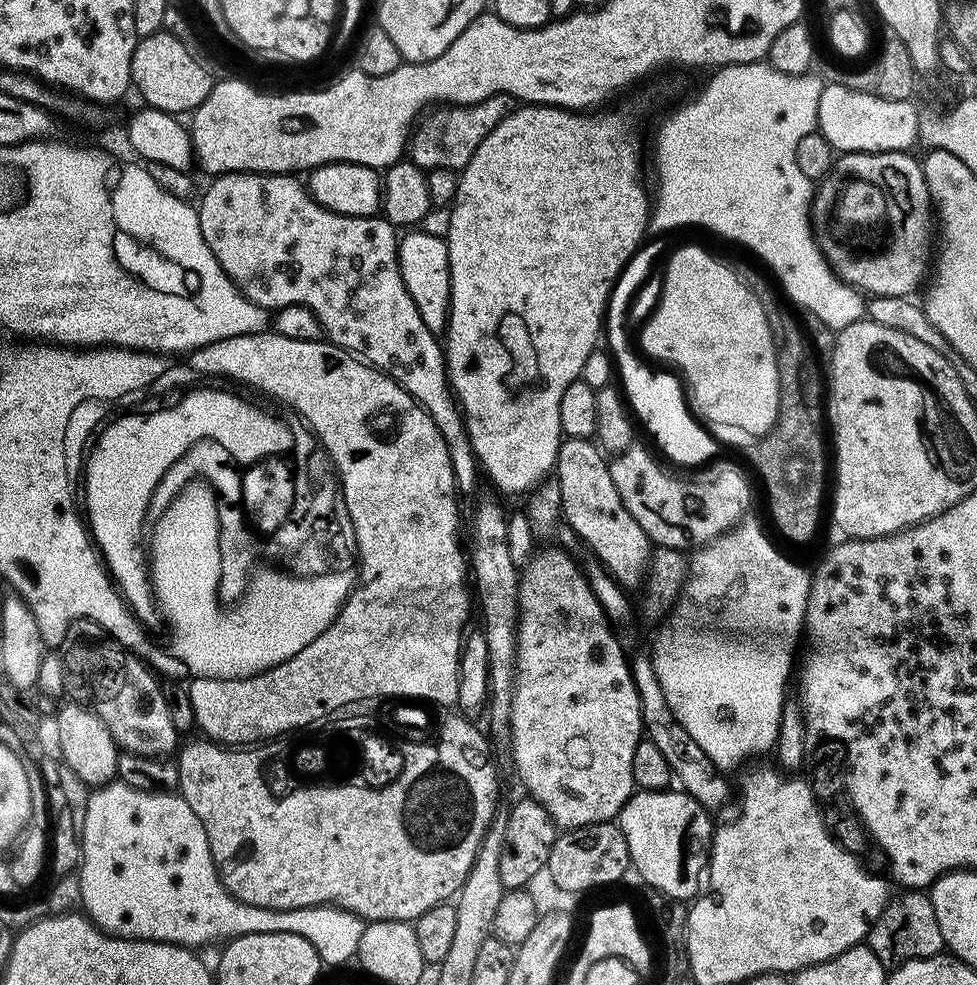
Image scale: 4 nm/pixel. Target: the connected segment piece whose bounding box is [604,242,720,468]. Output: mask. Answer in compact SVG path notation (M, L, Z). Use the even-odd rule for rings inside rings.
M659 242L645 243L638 248L635 255L620 272L612 287L612 296L605 311L604 334L607 347L613 356L623 395L633 415L648 430L663 452L674 462L693 468L709 463L720 450L719 443L711 433L693 416L690 411L681 379L672 372L660 372L648 368L631 352L626 330L626 310L636 290L643 284L652 264L659 256L663 245ZM716 453L716 454L715 454Z

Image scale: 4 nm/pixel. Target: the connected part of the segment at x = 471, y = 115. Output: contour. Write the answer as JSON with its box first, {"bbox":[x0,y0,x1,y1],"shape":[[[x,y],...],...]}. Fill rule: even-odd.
{"bbox":[406,92,514,170],"shape":[[[498,92],[496,95],[478,102],[476,110],[470,110],[470,112],[458,114],[450,106],[448,116],[438,115],[438,118],[430,118],[430,122],[426,122],[426,126],[422,126],[422,130],[414,130],[417,132],[418,138],[410,138],[414,142],[414,148],[406,148],[407,155],[413,164],[417,164],[418,167],[425,170],[429,168],[462,170],[470,162],[470,158],[474,158],[474,150],[478,150],[482,138],[486,138],[486,134],[490,134],[490,130],[494,130],[494,126],[498,126],[498,122],[502,122],[502,118],[506,118],[513,108],[514,101],[505,92]],[[436,138],[442,140],[448,148],[436,148]]]}

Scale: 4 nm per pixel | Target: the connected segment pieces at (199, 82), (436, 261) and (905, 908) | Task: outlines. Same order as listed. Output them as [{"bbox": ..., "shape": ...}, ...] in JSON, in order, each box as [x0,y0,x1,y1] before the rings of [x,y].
[{"bbox":[132,30,214,114],"shape":[[[163,30],[136,41],[132,59],[132,88],[140,91],[145,105],[173,114],[191,113],[210,94],[214,80],[207,67],[195,60],[193,49]]]},{"bbox":[396,230,452,334],"shape":[[[408,230],[399,237],[396,253],[398,266],[402,274],[402,282],[414,298],[414,306],[418,306],[418,314],[422,314],[422,322],[431,332],[440,334],[448,327],[448,311],[452,305],[450,294],[450,254],[445,237],[435,236],[423,230]]]},{"bbox":[866,890,946,966],"shape":[[[904,890],[901,896],[893,895],[884,905],[882,914],[873,922],[866,937],[866,947],[886,966],[899,966],[910,960],[910,954],[922,952],[922,960],[939,957],[946,945],[942,930],[938,930],[938,918],[934,918],[932,902],[920,898],[920,890]]]}]

